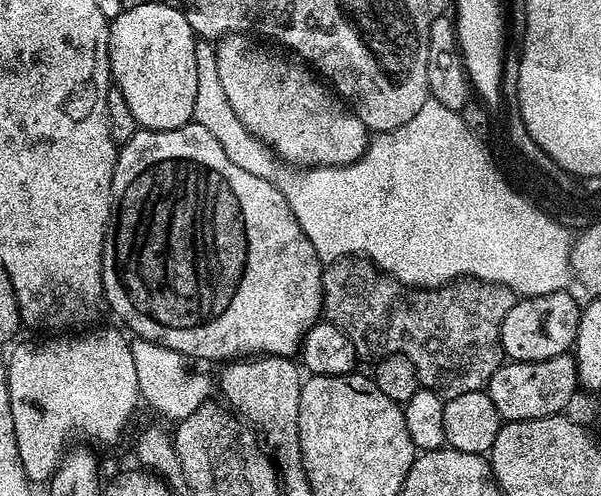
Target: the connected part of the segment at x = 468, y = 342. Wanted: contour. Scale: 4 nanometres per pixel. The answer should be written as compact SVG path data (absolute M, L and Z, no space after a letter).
M350 256L341 258L337 262L330 262L321 271L321 309L324 317L331 324L338 328L349 337L355 344L357 351L365 350L369 354L384 356L386 354L402 354L415 364L415 372L419 372L419 380L424 389L435 392L443 400L463 396L463 392L472 390L485 390L488 387L491 376L503 364L503 351L501 349L501 325L507 316L507 312L512 308L515 301L515 295L507 286L499 286L495 282L479 282L476 278L467 278L464 280L454 280L444 286L434 286L432 288L414 288L406 286L395 278L388 277L381 273L368 258L364 256Z

